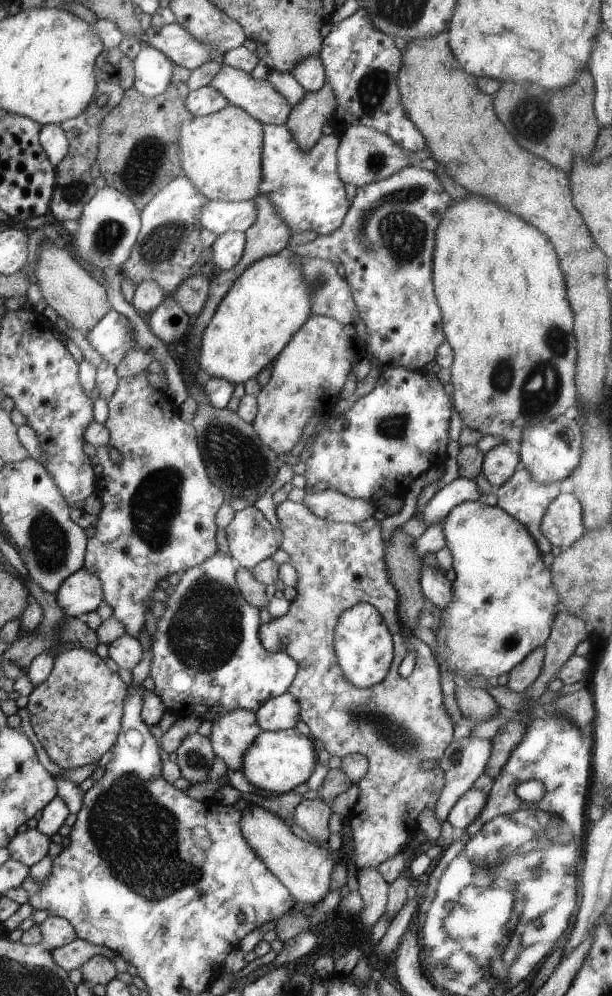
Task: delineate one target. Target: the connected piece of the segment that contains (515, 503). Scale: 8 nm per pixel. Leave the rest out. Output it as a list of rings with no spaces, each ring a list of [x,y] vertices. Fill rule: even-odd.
[[[519,465],[509,477],[509,480],[496,488],[493,494],[497,498],[496,505],[503,510],[503,512],[509,514],[513,520],[518,520],[525,526],[525,530],[527,530],[531,538],[533,538],[537,550],[544,555],[551,550],[551,545],[547,542],[546,538],[543,538],[543,534],[541,534],[541,530],[539,530],[541,516],[543,516],[543,512],[547,510],[547,506],[549,506],[549,503],[557,494],[563,492],[569,493],[571,490],[572,484],[568,478],[563,478],[563,480],[559,480],[559,482],[551,482],[551,484],[535,484],[535,482],[531,480],[531,476],[529,476],[527,470]]]

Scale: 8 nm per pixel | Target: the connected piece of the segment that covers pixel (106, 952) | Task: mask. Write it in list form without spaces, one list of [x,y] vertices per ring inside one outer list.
[[[77,938],[50,951],[55,964],[59,968],[63,968],[67,973],[70,970],[78,969],[91,956],[102,955],[111,961],[113,956],[116,956],[116,953],[113,950],[109,950],[106,946],[91,944]]]

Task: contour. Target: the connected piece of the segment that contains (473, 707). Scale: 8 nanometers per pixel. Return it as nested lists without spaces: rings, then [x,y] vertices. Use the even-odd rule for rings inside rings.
[[[457,683],[454,698],[460,714],[471,720],[485,720],[493,716],[499,707],[495,699],[485,690]]]

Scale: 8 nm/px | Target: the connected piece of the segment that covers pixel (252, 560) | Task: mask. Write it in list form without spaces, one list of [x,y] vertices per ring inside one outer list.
[[[253,505],[235,511],[224,531],[228,553],[241,568],[251,570],[278,549],[274,528]]]

